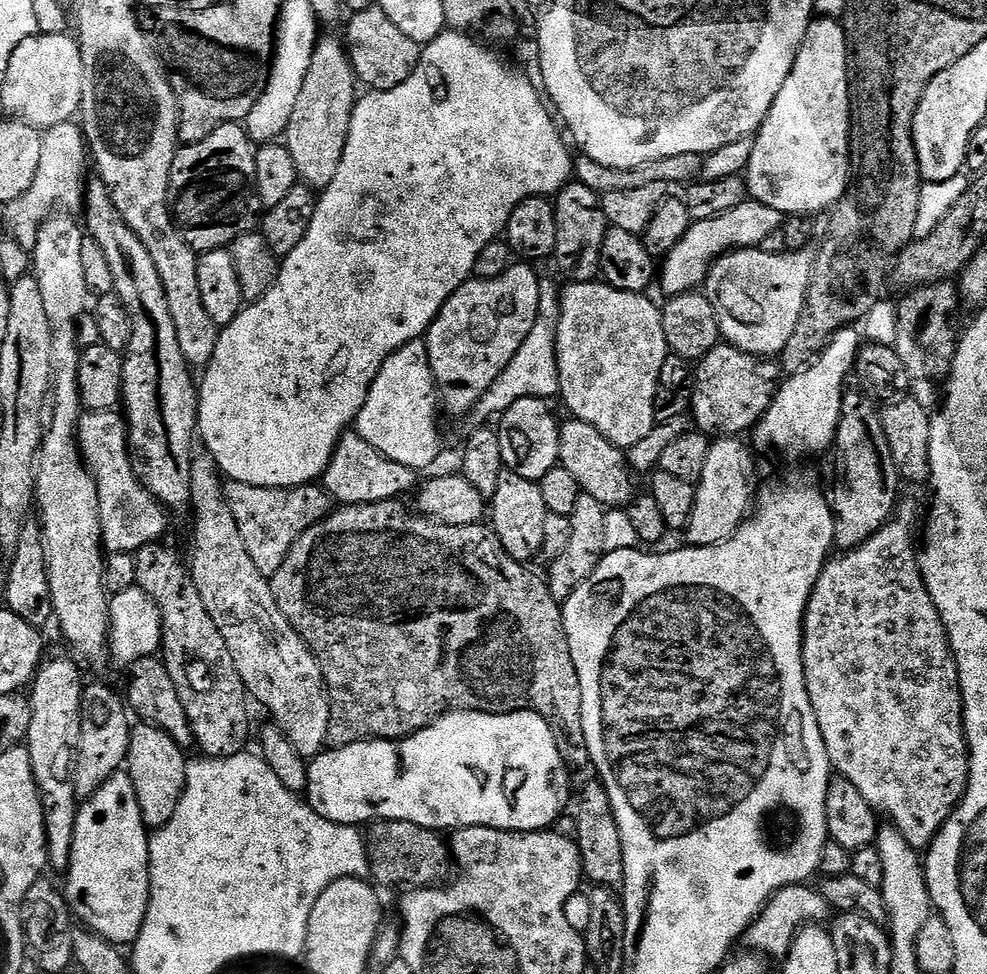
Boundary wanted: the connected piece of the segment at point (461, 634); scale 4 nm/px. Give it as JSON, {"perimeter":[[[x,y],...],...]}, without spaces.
{"perimeter":[[[398,499],[337,507],[324,520],[310,526],[298,542],[294,542],[282,566],[278,566],[276,573],[270,577],[278,610],[286,614],[290,626],[296,628],[296,633],[306,641],[308,649],[320,663],[324,684],[328,687],[328,700],[332,703],[328,744],[332,748],[341,748],[359,740],[403,740],[432,723],[437,716],[450,711],[502,714],[511,710],[537,712],[550,726],[561,749],[586,749],[586,734],[582,730],[582,686],[564,633],[562,604],[550,594],[547,579],[543,575],[535,576],[528,569],[531,567],[510,558],[498,534],[487,523],[450,526],[430,516],[408,512],[404,503],[403,499]]]}

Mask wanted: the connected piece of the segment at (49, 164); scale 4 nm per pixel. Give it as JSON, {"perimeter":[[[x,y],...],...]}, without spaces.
{"perimeter":[[[79,123],[59,124],[47,129],[43,137],[42,159],[38,162],[38,174],[34,174],[34,182],[30,182],[30,190],[26,190],[22,198],[14,198],[14,202],[5,204],[2,208],[4,224],[8,227],[7,235],[29,254],[36,250],[42,226],[57,210],[72,214],[83,205],[88,168],[90,172],[88,142]]]}

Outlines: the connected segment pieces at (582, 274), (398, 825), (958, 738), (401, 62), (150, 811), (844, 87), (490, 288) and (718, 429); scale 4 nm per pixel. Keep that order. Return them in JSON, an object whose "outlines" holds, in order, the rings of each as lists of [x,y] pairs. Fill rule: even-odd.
{"outlines":[[[[577,178],[565,184],[554,197],[558,222],[554,263],[560,267],[565,281],[573,284],[590,284],[600,276],[602,242],[605,241],[605,234],[610,227],[600,205],[601,199],[601,193],[595,192]]],[[[401,820],[375,821],[366,832],[371,879],[381,889],[400,888],[399,890],[415,890],[443,885],[449,879],[448,871],[453,871],[454,861],[445,837],[443,840],[440,836],[443,835],[439,831],[423,828],[414,822],[402,822]]],[[[901,499],[896,505],[894,516],[895,518],[889,520],[887,524],[882,526],[882,530],[878,530],[878,534],[874,534],[872,538],[866,538],[866,542],[862,542],[862,546],[858,546],[849,552],[840,552],[839,554],[833,555],[831,559],[825,563],[824,568],[820,571],[818,582],[814,585],[814,587],[812,587],[812,593],[810,594],[808,605],[804,611],[804,649],[802,650],[802,658],[804,659],[806,690],[810,694],[812,709],[816,715],[816,721],[818,722],[820,733],[824,739],[824,745],[828,751],[829,765],[831,765],[831,767],[835,769],[839,775],[850,778],[850,782],[854,782],[854,786],[858,786],[858,791],[862,793],[862,798],[866,798],[866,802],[870,802],[870,806],[876,813],[883,817],[885,821],[890,822],[893,827],[897,828],[912,848],[924,850],[927,849],[929,844],[931,844],[935,836],[940,833],[941,826],[948,821],[949,814],[951,814],[952,811],[959,806],[960,799],[964,797],[964,792],[968,788],[968,739],[964,733],[964,703],[962,702],[962,690],[960,689],[958,666],[956,665],[956,659],[954,658],[952,647],[948,641],[946,626],[942,622],[942,618],[934,606],[934,598],[930,598],[930,590],[926,590],[926,582],[920,573],[920,558],[917,552],[918,544],[917,541],[916,544],[912,541],[912,528],[908,525],[914,523],[916,520],[915,502],[912,500]]],[[[373,6],[361,12],[351,13],[352,21],[348,24],[348,36],[346,35],[346,47],[350,53],[352,70],[356,73],[356,79],[365,89],[374,92],[394,90],[410,78],[410,74],[416,69],[422,51],[421,45],[414,38],[402,34],[394,22],[378,6]]],[[[140,722],[137,725],[132,728],[130,734],[126,771],[130,782],[134,782],[138,806],[144,815],[144,825],[149,830],[155,830],[166,826],[166,822],[174,818],[174,810],[178,810],[178,802],[186,786],[188,760],[185,749],[180,748],[178,742],[170,738],[170,734],[152,724]]],[[[816,18],[810,27],[806,30],[806,38],[802,42],[802,46],[796,55],[794,66],[790,70],[790,78],[786,78],[786,82],[782,86],[782,90],[778,90],[778,98],[774,98],[774,106],[770,106],[768,116],[764,119],[764,123],[760,125],[754,136],[754,154],[750,154],[750,162],[748,163],[748,171],[746,179],[748,181],[748,195],[753,200],[762,202],[766,206],[770,206],[774,210],[783,212],[785,217],[790,216],[807,216],[811,217],[812,212],[824,212],[836,207],[840,203],[840,199],[844,197],[844,191],[848,189],[850,179],[850,161],[848,159],[848,133],[850,131],[850,121],[852,118],[852,102],[848,98],[848,43],[846,42],[846,34],[844,33],[843,23],[836,18]]],[[[513,262],[498,278],[469,278],[442,306],[426,333],[438,400],[452,416],[471,413],[486,390],[510,366],[540,316],[541,277],[531,263]]],[[[727,342],[716,344],[710,354],[699,360],[694,371],[696,381],[690,415],[695,427],[709,438],[740,438],[745,435],[743,432],[751,433],[756,423],[766,414],[766,410],[770,410],[782,383],[782,369],[775,359],[743,352],[741,348]]]]}

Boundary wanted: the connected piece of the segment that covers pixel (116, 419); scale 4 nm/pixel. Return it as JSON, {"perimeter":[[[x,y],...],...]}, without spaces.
{"perimeter":[[[116,410],[111,412],[85,411],[76,427],[76,443],[80,446],[80,454],[84,457],[88,471],[96,478],[98,498],[100,499],[100,527],[103,547],[109,553],[131,552],[135,554],[142,546],[157,543],[163,537],[160,535],[168,528],[169,513],[153,492],[142,483],[134,470],[132,454],[128,450],[128,425],[123,415]]]}

